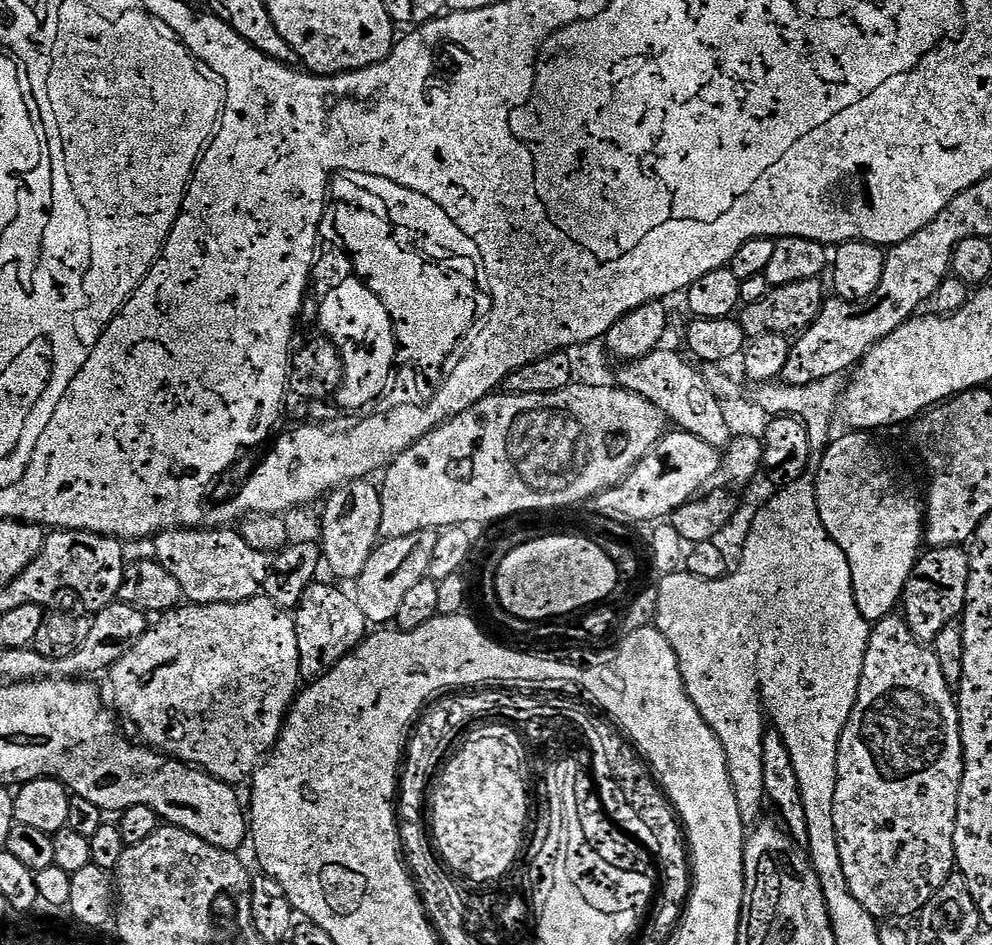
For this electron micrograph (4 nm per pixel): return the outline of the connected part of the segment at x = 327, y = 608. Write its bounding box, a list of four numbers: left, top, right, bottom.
[294,583,370,682]

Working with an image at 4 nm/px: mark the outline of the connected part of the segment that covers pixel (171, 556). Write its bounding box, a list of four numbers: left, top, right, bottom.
[154,528,270,604]

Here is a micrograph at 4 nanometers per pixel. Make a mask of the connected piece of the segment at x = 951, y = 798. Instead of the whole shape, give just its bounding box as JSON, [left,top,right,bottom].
[832,614,964,922]

